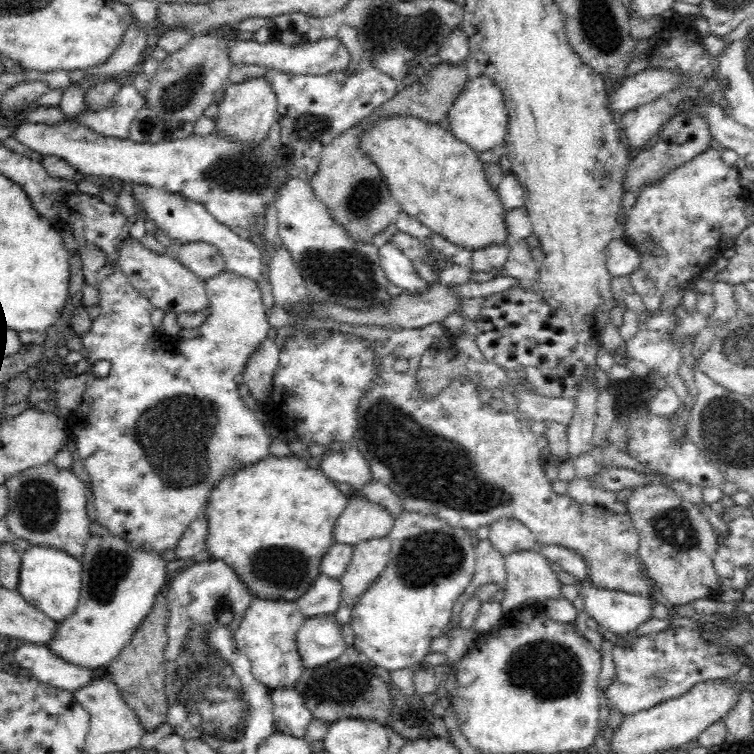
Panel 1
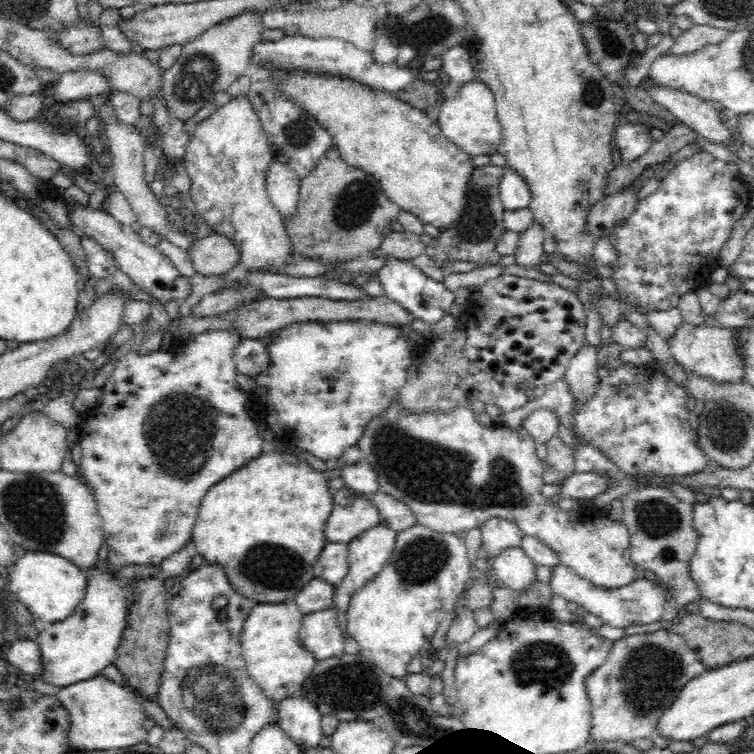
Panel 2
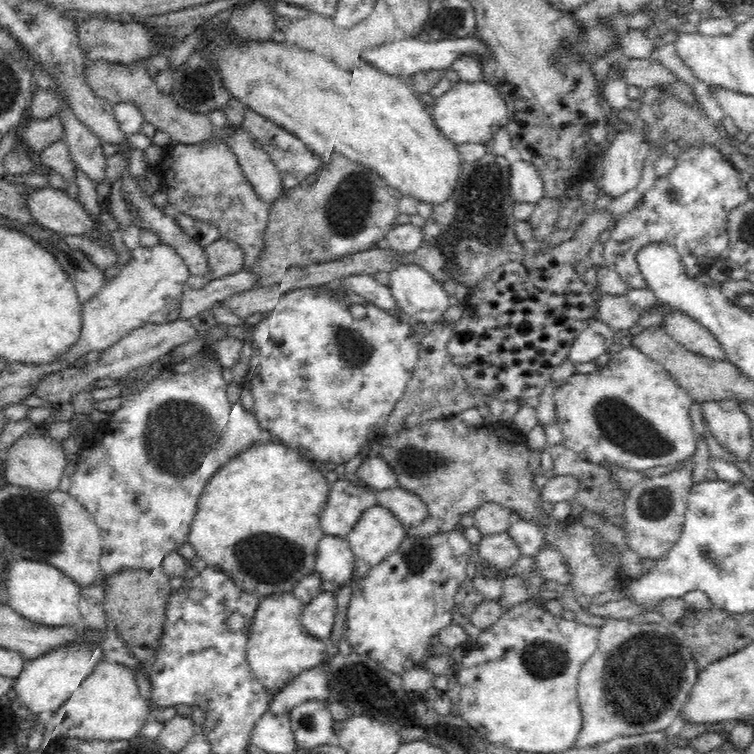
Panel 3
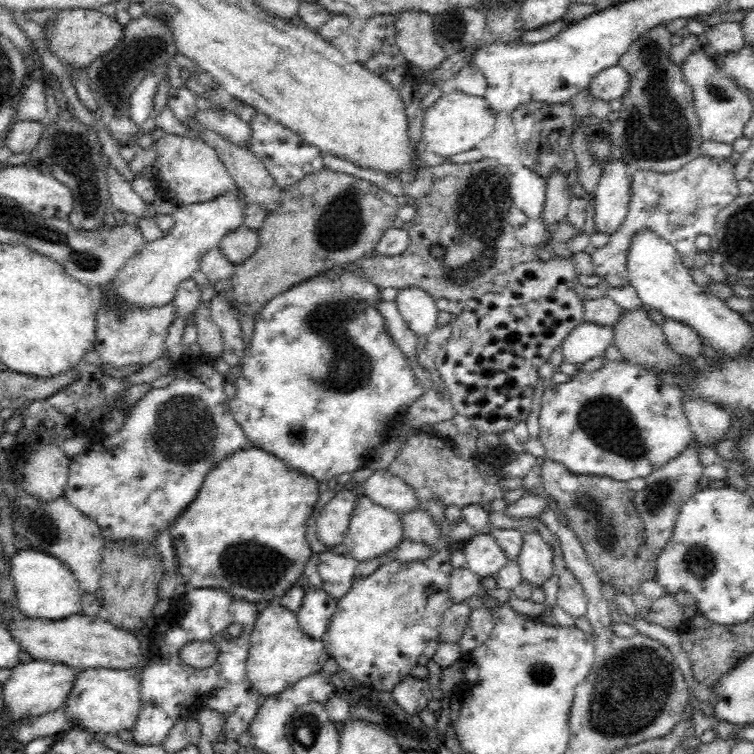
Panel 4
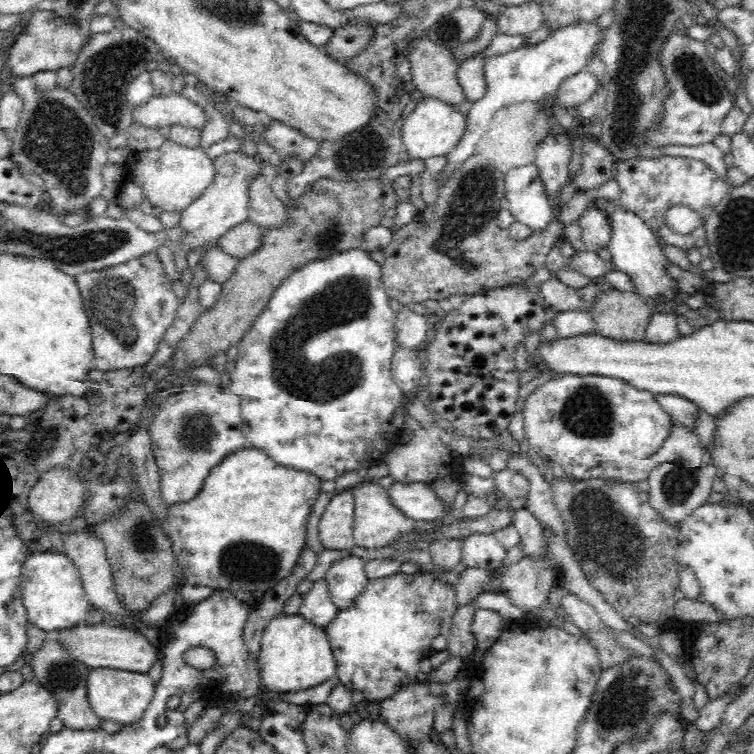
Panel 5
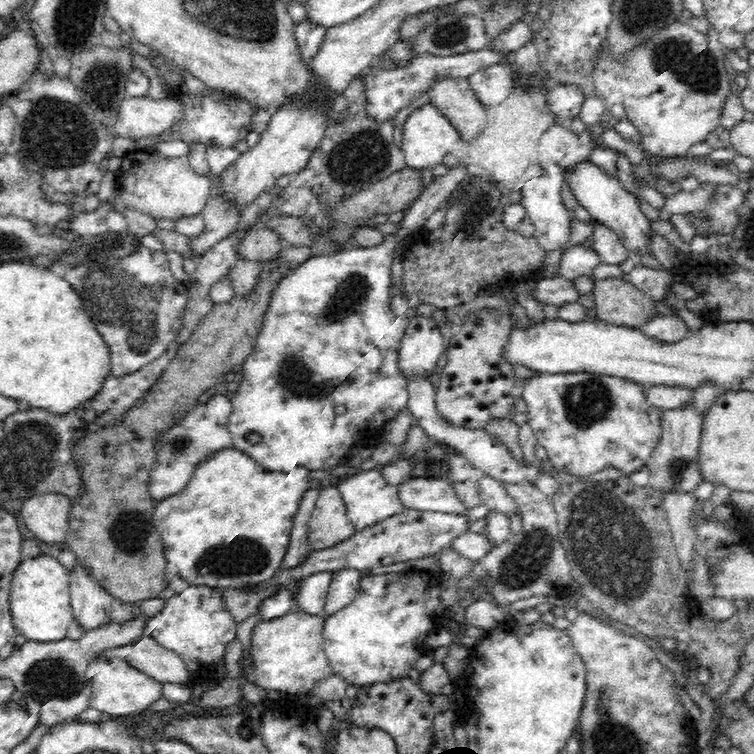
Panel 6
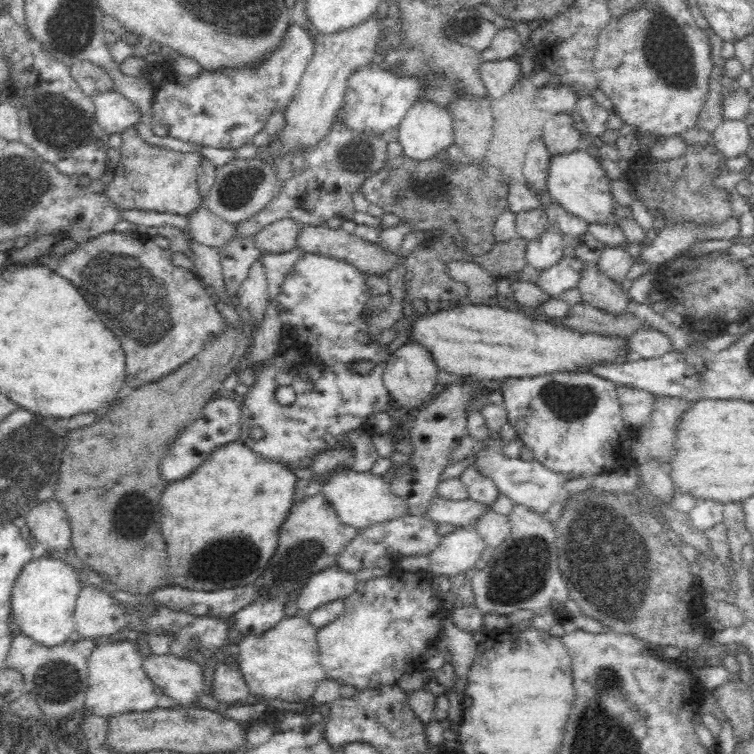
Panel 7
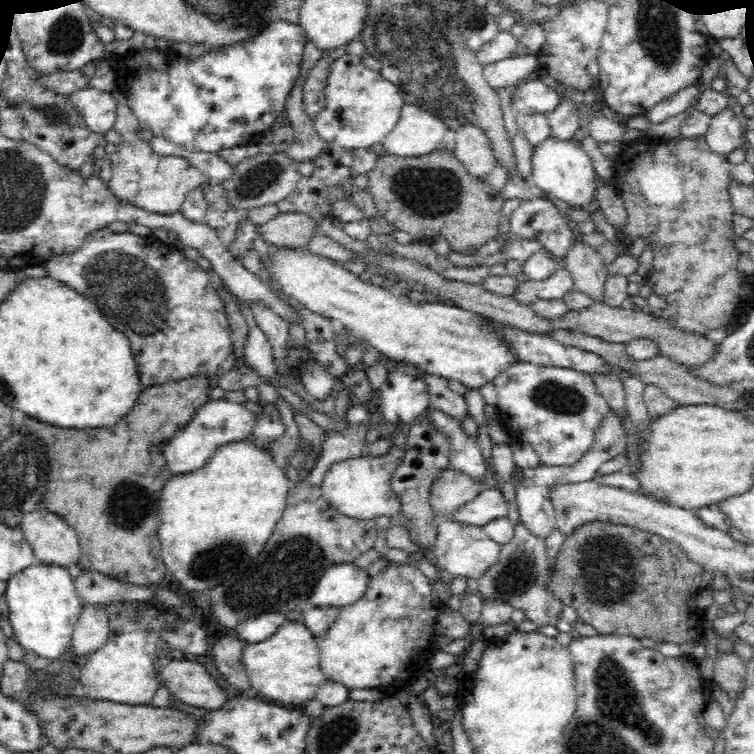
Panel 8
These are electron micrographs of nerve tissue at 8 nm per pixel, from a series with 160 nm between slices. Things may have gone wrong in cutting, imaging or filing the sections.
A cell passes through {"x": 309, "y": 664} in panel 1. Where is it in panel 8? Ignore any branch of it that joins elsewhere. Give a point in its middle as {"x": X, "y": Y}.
{"x": 342, "y": 585}

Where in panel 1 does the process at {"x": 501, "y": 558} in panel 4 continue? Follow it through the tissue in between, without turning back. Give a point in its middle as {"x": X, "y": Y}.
{"x": 528, "y": 574}

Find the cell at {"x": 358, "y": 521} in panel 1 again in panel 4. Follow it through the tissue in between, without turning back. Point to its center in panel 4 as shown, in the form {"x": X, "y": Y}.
{"x": 335, "y": 519}

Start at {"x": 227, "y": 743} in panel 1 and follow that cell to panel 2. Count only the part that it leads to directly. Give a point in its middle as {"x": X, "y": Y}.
{"x": 205, "y": 686}

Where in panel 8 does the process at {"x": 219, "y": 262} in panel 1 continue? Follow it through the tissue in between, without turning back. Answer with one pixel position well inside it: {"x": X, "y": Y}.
{"x": 294, "y": 230}

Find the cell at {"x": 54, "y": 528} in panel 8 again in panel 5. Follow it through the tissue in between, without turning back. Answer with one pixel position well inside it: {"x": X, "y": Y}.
{"x": 58, "y": 497}

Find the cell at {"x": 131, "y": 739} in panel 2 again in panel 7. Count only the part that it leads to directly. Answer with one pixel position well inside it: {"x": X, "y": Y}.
{"x": 116, "y": 684}

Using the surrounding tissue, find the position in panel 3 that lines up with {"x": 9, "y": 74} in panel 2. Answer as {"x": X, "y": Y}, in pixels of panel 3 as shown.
{"x": 5, "y": 82}

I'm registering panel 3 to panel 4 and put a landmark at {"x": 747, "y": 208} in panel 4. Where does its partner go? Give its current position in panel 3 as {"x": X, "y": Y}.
{"x": 751, "y": 200}

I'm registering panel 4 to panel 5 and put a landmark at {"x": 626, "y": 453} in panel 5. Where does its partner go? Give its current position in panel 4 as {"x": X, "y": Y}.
{"x": 634, "y": 454}

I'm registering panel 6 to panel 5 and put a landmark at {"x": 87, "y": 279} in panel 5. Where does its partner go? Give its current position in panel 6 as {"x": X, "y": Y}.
{"x": 91, "y": 284}

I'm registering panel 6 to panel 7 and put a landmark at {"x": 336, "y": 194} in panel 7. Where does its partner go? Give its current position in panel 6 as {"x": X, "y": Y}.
{"x": 332, "y": 198}

